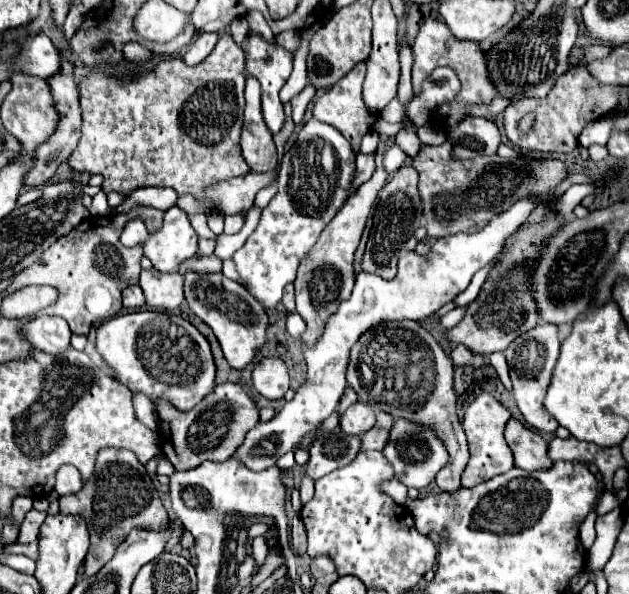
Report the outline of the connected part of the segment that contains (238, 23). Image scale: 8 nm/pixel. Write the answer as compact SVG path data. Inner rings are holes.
M244 16L236 18L236 20L230 24L230 34L232 34L232 38L234 38L236 42L242 42L242 40L246 38L246 34L248 34L248 22L246 22Z

